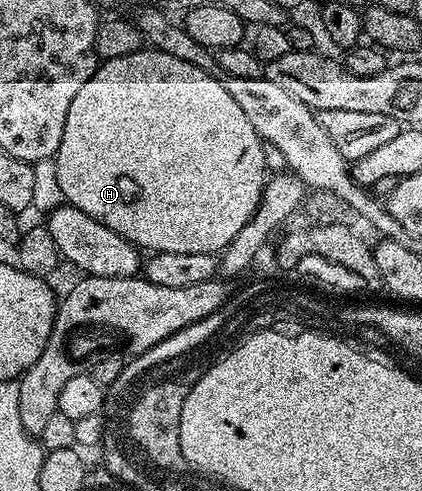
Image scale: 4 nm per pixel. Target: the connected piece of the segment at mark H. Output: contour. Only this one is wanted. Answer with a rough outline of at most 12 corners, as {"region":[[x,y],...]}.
{"region":[[104,60],[64,202],[149,253],[220,253],[265,191],[218,76]]}

